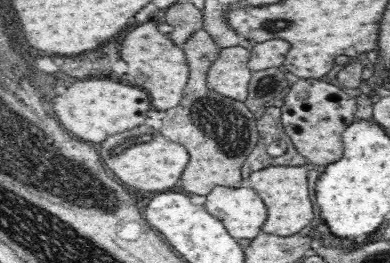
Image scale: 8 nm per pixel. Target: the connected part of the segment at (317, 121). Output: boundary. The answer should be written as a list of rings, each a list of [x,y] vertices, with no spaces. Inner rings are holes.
[[[321,79],[297,80],[291,85],[289,92],[284,97],[283,106],[280,107],[282,126],[288,141],[294,144],[295,150],[299,151],[301,156],[308,160],[308,163],[324,167],[341,158],[344,151],[342,134],[349,124],[355,122],[355,112],[357,112],[355,99],[333,83],[327,83]]]

